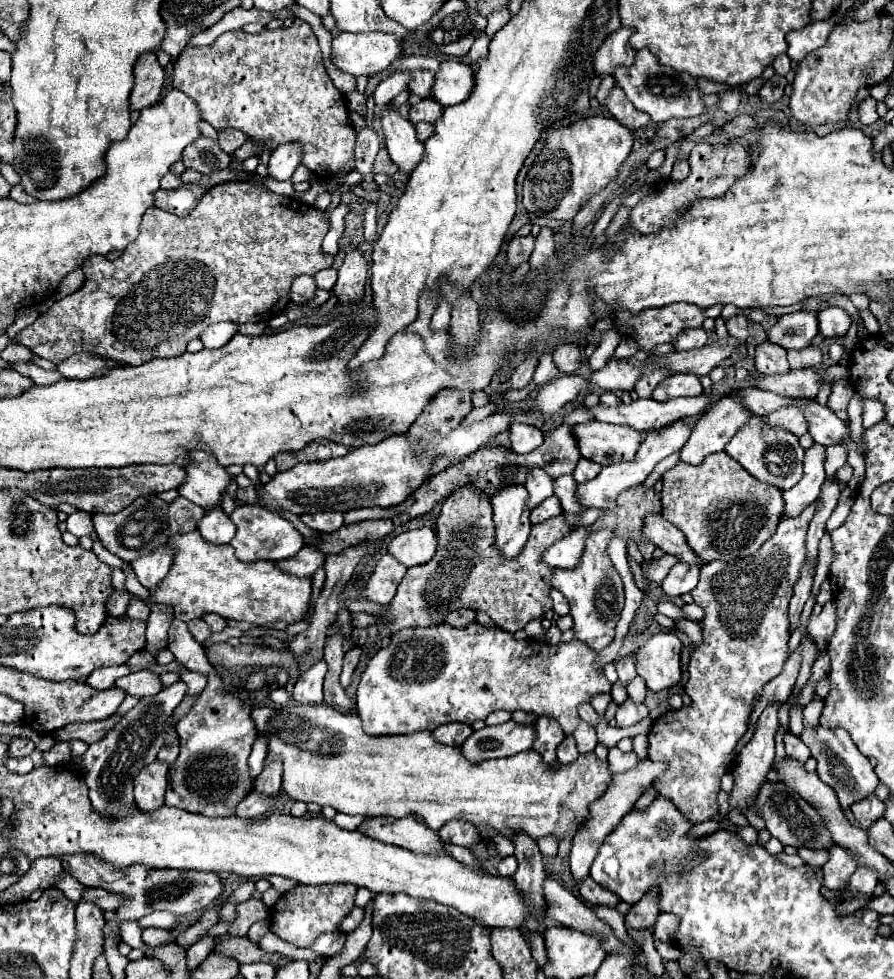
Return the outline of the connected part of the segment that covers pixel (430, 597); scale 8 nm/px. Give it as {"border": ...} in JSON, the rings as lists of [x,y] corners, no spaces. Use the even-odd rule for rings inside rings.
{"border":[[[464,484],[444,500],[436,516],[436,554],[430,562],[408,568],[388,606],[384,624],[388,624],[392,632],[406,626],[436,626],[444,622],[450,610],[470,606],[470,610],[486,612],[494,624],[506,632],[522,630],[530,620],[544,616],[552,608],[548,582],[552,580],[554,568],[542,562],[542,554],[570,532],[572,526],[566,524],[564,516],[534,524],[522,552],[516,558],[504,558],[494,546],[494,520],[488,496]]]}

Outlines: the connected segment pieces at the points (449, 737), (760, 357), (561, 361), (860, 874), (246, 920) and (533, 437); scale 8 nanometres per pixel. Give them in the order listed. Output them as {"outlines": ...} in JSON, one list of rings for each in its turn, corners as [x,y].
{"outlines":[[[[452,722],[452,724],[444,724],[444,726],[438,726],[434,730],[434,736],[436,740],[440,740],[442,744],[448,744],[448,746],[462,746],[466,742],[466,738],[472,734],[472,726],[468,724],[460,724],[460,722]]],[[[770,342],[760,344],[756,348],[756,370],[766,376],[788,372],[790,366],[786,360],[786,350],[776,344],[770,344]]],[[[558,344],[554,348],[554,362],[562,374],[572,374],[580,366],[580,348],[576,344]]],[[[858,866],[858,870],[850,878],[850,884],[848,884],[846,892],[872,894],[876,884],[878,884],[878,872],[874,868],[870,868],[870,866]]],[[[250,898],[250,900],[238,904],[238,916],[236,916],[236,920],[230,924],[228,932],[230,932],[232,936],[246,936],[248,928],[250,928],[254,922],[264,920],[264,918],[268,918],[268,916],[270,916],[270,908],[268,908],[262,900]]],[[[512,424],[510,426],[510,440],[512,440],[512,450],[518,454],[526,454],[542,446],[542,432],[534,426],[528,424]]]]}

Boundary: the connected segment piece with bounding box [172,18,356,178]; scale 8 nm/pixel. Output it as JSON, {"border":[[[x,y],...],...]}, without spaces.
{"border":[[[296,18],[288,28],[268,30],[260,34],[246,34],[242,30],[224,32],[210,46],[188,46],[174,60],[174,88],[188,94],[200,106],[202,118],[216,130],[238,128],[248,134],[250,140],[266,144],[272,152],[276,146],[286,142],[300,142],[304,148],[302,164],[316,176],[334,176],[338,172],[354,170],[354,142],[356,132],[350,128],[348,108],[344,94],[332,84],[318,46],[318,38],[310,24]]]}

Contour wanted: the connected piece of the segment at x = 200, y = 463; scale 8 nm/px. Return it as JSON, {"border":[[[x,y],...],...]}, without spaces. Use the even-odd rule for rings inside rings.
{"border":[[[190,452],[190,464],[186,464],[184,470],[186,480],[180,484],[178,494],[202,508],[218,506],[222,492],[230,484],[226,468],[216,464],[208,452]]]}

